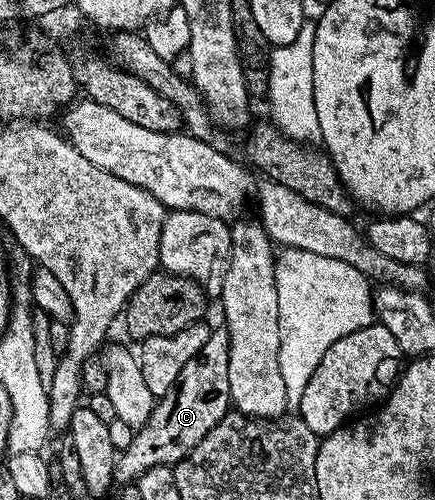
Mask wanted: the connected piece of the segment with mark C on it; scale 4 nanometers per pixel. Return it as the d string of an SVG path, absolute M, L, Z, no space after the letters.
M215 327L212 328L205 347L201 347L201 351L197 351L197 355L193 355L193 359L189 359L189 363L185 363L185 368L181 371L181 375L177 375L177 383L173 388L164 397L156 400L147 422L143 424L142 428L134 430L134 437L129 447L122 449L116 456L114 480L119 483L135 483L138 482L142 473L153 467L178 465L191 454L193 447L197 447L197 443L201 443L201 439L205 439L205 435L209 435L209 431L213 431L213 427L217 427L217 423L221 423L221 419L231 408L229 331L226 327Z

